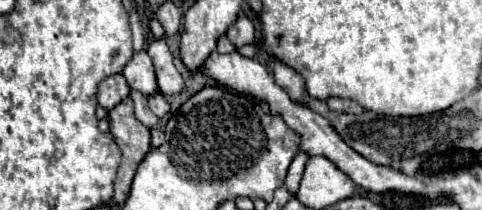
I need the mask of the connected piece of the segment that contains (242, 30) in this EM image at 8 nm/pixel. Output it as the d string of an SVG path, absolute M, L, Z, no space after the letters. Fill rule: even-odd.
M238 16L238 20L228 28L226 36L234 42L236 48L240 48L244 44L254 44L256 30L254 30L254 24L246 16Z

